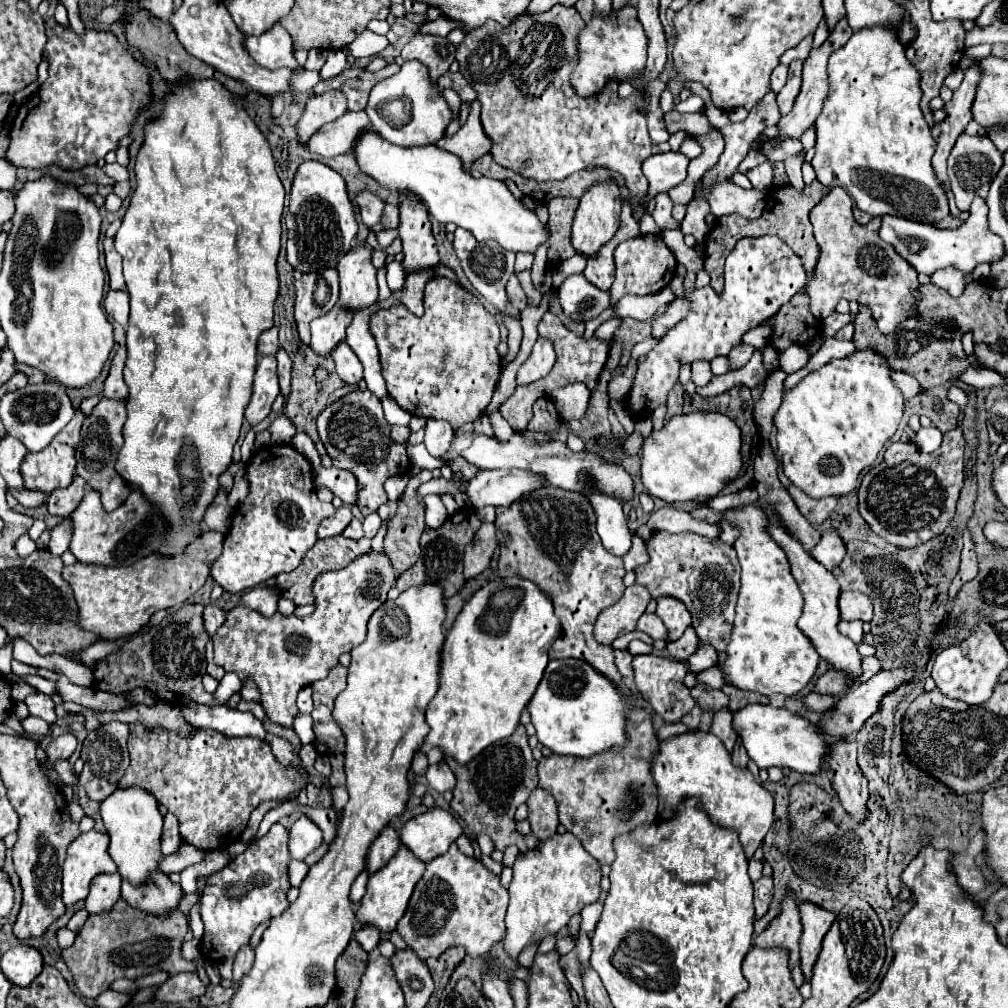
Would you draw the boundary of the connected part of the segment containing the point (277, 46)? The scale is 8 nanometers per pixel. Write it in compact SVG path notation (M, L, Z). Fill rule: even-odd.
M276 22L270 30L266 30L264 34L260 34L258 38L254 36L244 36L244 48L246 52L264 68L276 70L276 68L296 68L296 58L294 58L294 48L292 48L292 38L288 36L288 32Z

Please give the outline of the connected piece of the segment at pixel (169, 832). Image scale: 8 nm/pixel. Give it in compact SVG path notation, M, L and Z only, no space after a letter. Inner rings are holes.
M168 812L164 816L164 842L168 842L168 846L172 846L172 852L178 850L182 838L180 838L180 832L178 832L178 820L172 812Z

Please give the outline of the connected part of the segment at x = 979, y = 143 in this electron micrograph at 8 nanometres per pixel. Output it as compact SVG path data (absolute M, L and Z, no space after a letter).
M968 134L958 136L948 156L948 178L950 178L950 190L954 192L956 204L962 212L970 210L970 204L976 196L980 198L988 196L990 184L1000 168L1002 168L1002 154L986 136L968 136Z

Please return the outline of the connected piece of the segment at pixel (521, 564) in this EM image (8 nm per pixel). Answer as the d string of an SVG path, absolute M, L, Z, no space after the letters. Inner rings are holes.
M556 486L542 488L540 492L532 492L524 496L524 500L504 508L500 506L496 510L496 526L502 532L500 536L500 560L498 560L498 576L500 578L510 578L510 576L520 576L528 578L538 588L542 588L544 594L554 604L554 612L562 622L562 636L552 644L550 648L550 658L582 658L596 666L598 672L604 672L604 676L612 678L624 694L628 694L628 688L622 682L622 676L618 668L614 666L614 654L612 646L604 646L594 638L594 624L596 616L616 604L622 594L624 594L624 566L622 560L612 556L602 544L600 536L596 534L596 518L592 512L592 506L588 504L588 498L580 492L570 492L562 490Z

